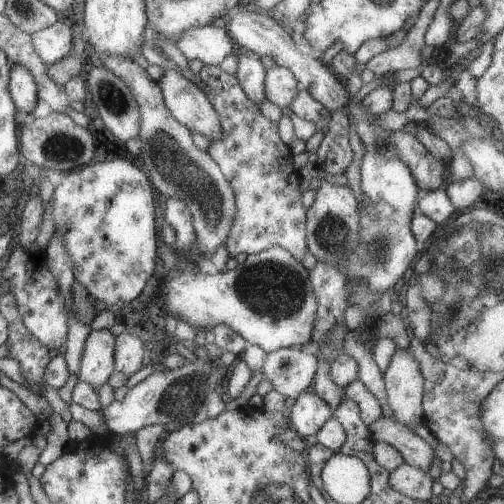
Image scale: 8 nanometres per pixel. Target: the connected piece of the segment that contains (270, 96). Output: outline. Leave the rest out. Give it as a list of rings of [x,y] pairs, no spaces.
[[[274,65],[265,72],[265,98],[279,108],[287,108],[295,98],[299,84],[288,68]]]

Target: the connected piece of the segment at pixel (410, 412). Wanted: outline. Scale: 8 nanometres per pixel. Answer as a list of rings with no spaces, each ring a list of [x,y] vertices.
[[[395,348],[383,375],[392,418],[407,428],[422,420],[423,376],[411,350]]]

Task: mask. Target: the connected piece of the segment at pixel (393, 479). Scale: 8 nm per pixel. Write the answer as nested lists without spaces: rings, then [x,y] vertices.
[[[407,463],[397,466],[395,470],[389,471],[389,486],[399,492],[409,496],[413,500],[426,501],[432,497],[431,486],[434,482],[428,473],[419,470]]]

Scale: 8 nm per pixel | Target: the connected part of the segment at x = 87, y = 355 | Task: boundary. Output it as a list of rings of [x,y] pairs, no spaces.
[[[110,328],[90,330],[79,363],[78,380],[91,384],[97,391],[103,386],[114,370],[115,335]]]

